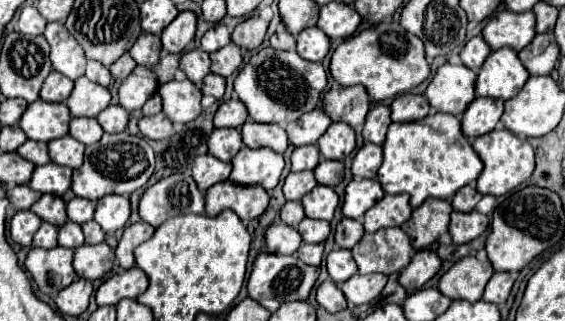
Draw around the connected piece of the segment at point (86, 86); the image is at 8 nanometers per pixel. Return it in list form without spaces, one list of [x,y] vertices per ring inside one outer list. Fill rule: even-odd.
[[[88,77],[74,81],[74,91],[68,97],[66,105],[72,117],[96,117],[110,103],[110,91],[98,83],[92,83]]]

